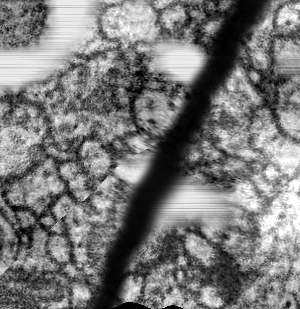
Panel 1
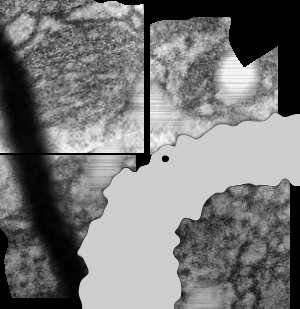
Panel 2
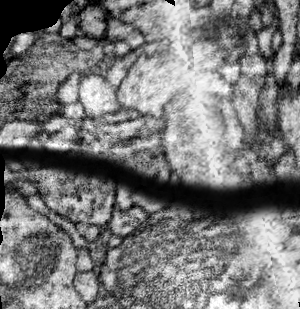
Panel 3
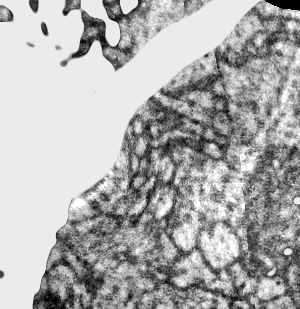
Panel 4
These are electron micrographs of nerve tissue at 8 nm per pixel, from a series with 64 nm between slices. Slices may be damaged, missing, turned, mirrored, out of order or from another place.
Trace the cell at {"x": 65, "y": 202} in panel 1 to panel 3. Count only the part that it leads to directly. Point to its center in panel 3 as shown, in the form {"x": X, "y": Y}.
{"x": 125, "y": 224}

